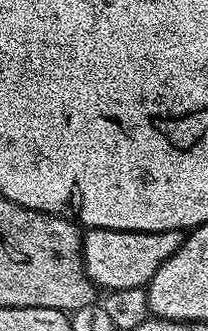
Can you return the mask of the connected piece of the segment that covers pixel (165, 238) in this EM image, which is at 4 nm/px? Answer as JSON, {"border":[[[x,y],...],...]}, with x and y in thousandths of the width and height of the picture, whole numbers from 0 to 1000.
{"border":[[[428,689],[394,713],[394,785],[452,864],[514,882],[577,873],[697,870],[726,837],[865,752],[870,698],[582,698]]]}

